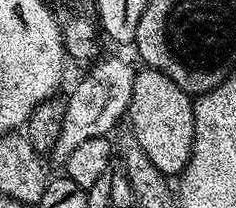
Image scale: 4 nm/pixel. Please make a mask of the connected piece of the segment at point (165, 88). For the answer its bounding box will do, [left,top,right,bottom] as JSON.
[127,68,194,176]

